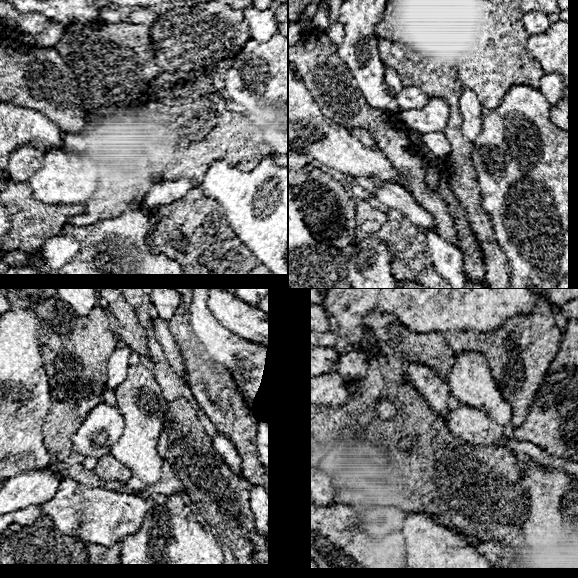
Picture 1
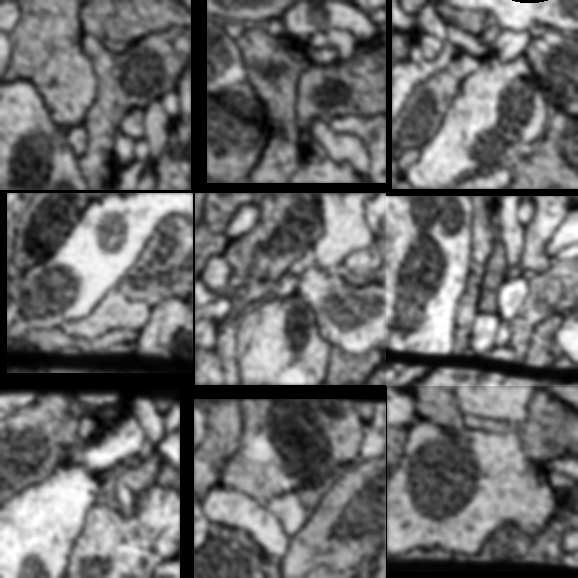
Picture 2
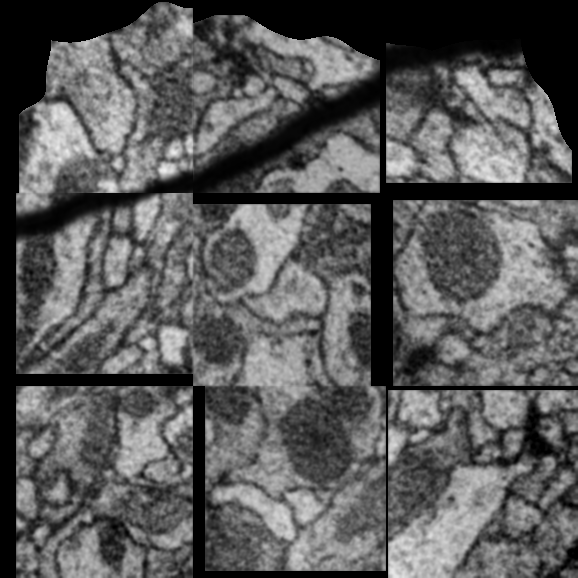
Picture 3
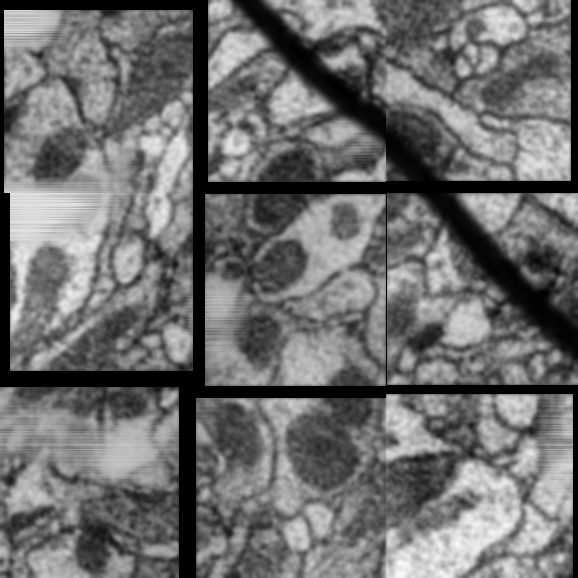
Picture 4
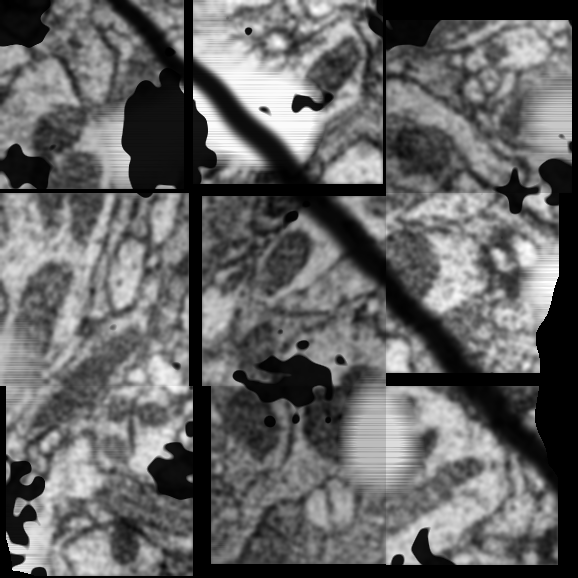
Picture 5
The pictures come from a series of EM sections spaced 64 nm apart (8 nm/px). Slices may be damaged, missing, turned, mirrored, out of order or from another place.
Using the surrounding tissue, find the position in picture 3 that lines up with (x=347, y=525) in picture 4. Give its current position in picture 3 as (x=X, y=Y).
(x=340, y=524)

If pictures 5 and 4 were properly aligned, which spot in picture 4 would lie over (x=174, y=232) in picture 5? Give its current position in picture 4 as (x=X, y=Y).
(x=173, y=216)

